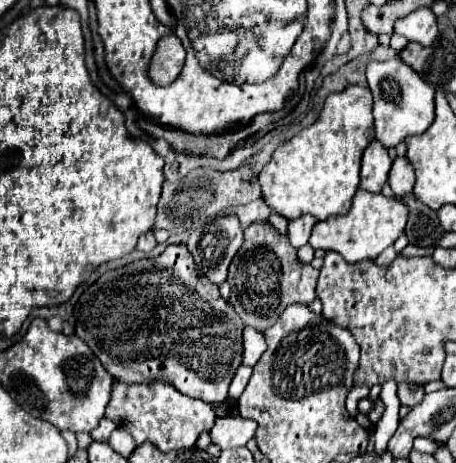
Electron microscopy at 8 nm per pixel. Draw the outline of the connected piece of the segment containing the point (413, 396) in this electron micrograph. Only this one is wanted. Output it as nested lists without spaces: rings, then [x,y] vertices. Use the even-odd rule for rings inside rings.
[[[403,382],[403,384],[399,384],[397,396],[399,396],[401,406],[409,406],[409,408],[413,408],[413,406],[421,404],[421,400],[423,400],[423,396],[425,396],[425,394],[423,394],[423,388],[421,388],[419,384]]]

